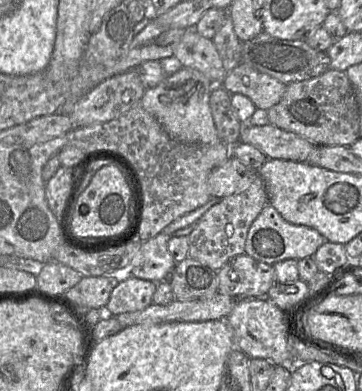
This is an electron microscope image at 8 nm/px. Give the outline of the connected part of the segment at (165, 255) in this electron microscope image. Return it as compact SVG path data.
M161 232L143 241L140 258L131 267L131 274L154 282L168 279L177 264L167 247L167 242L172 236Z

